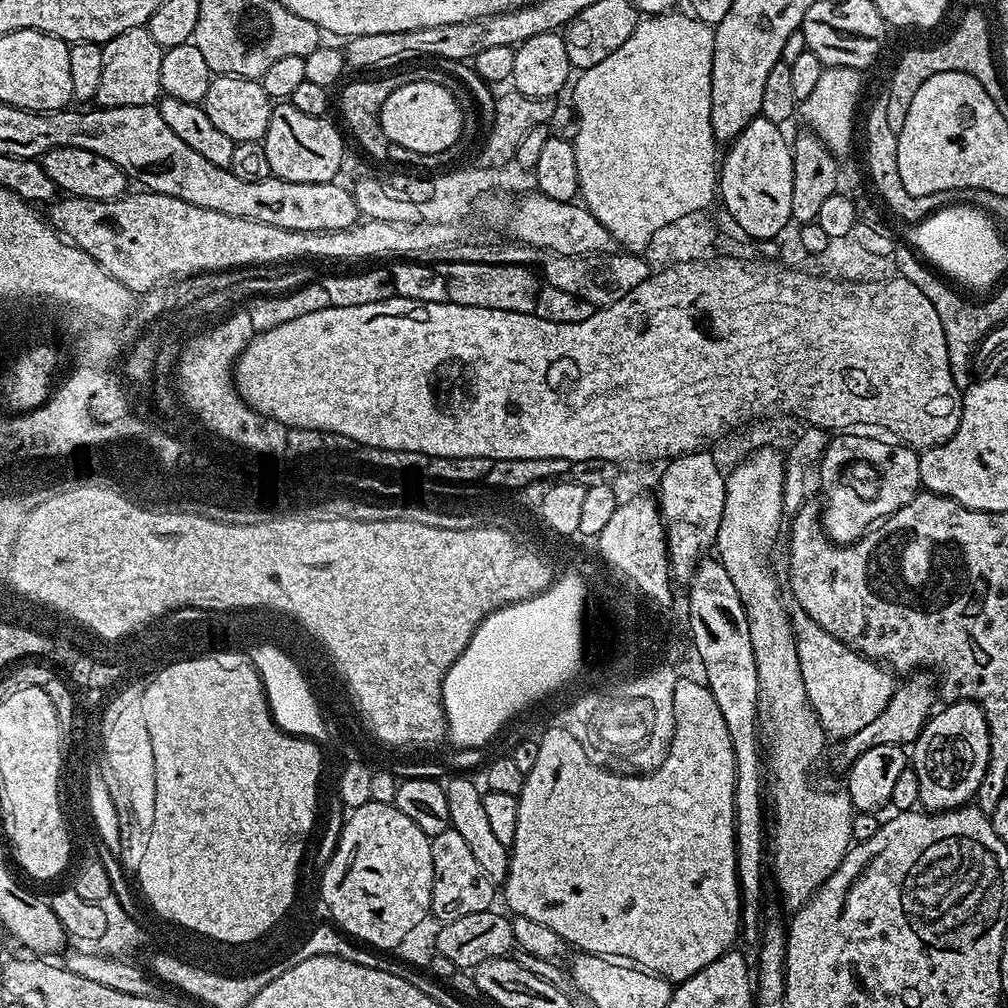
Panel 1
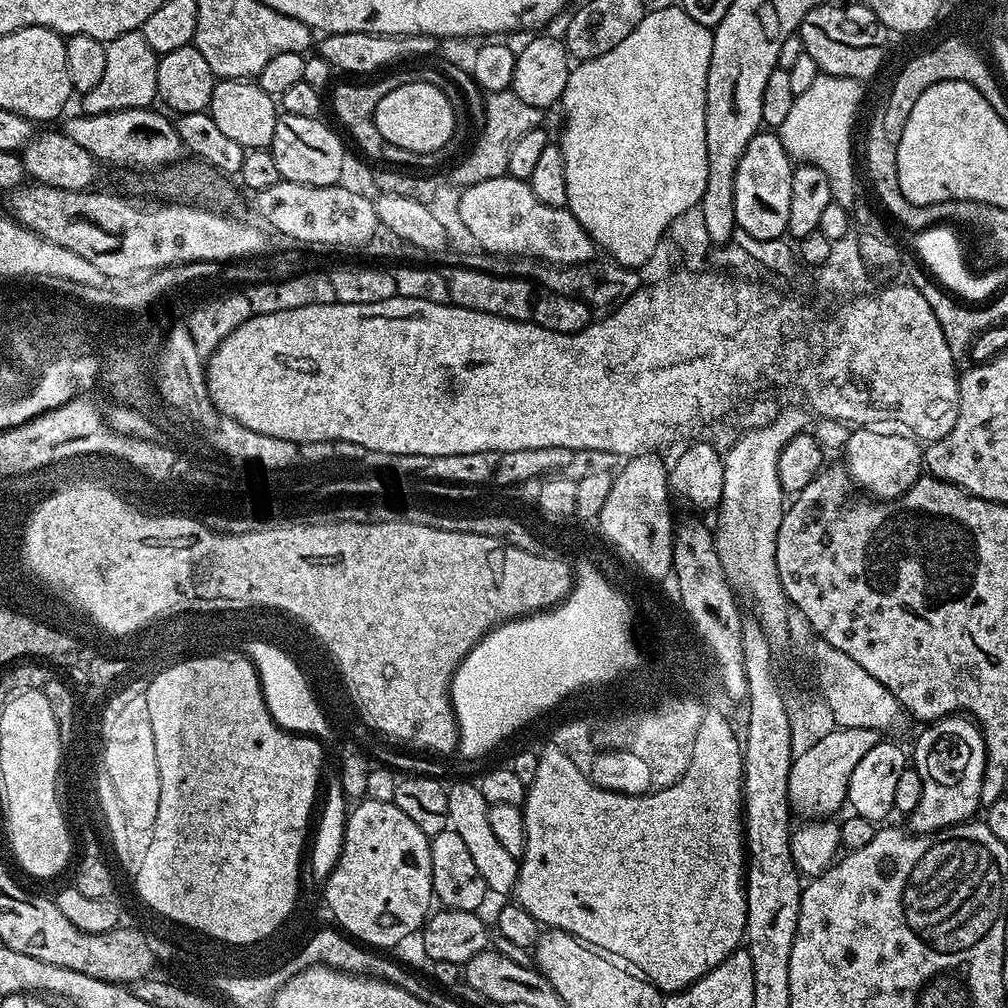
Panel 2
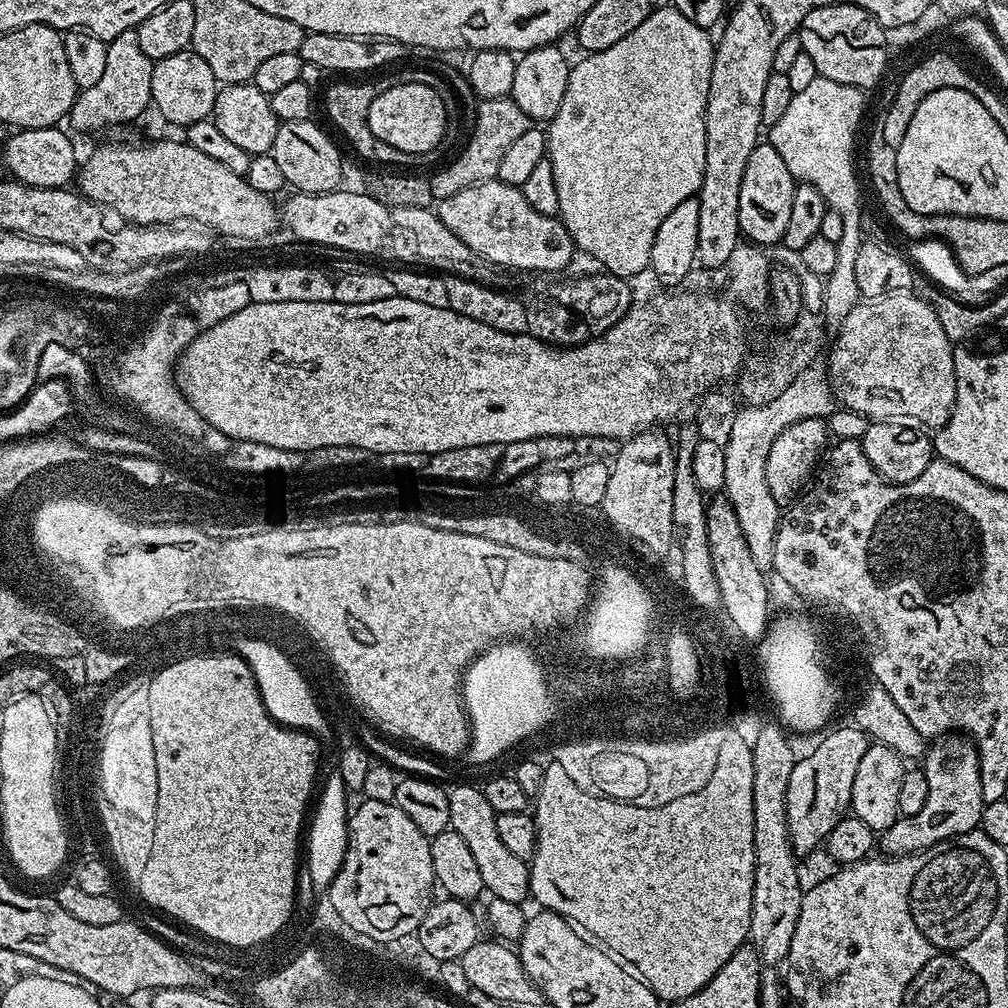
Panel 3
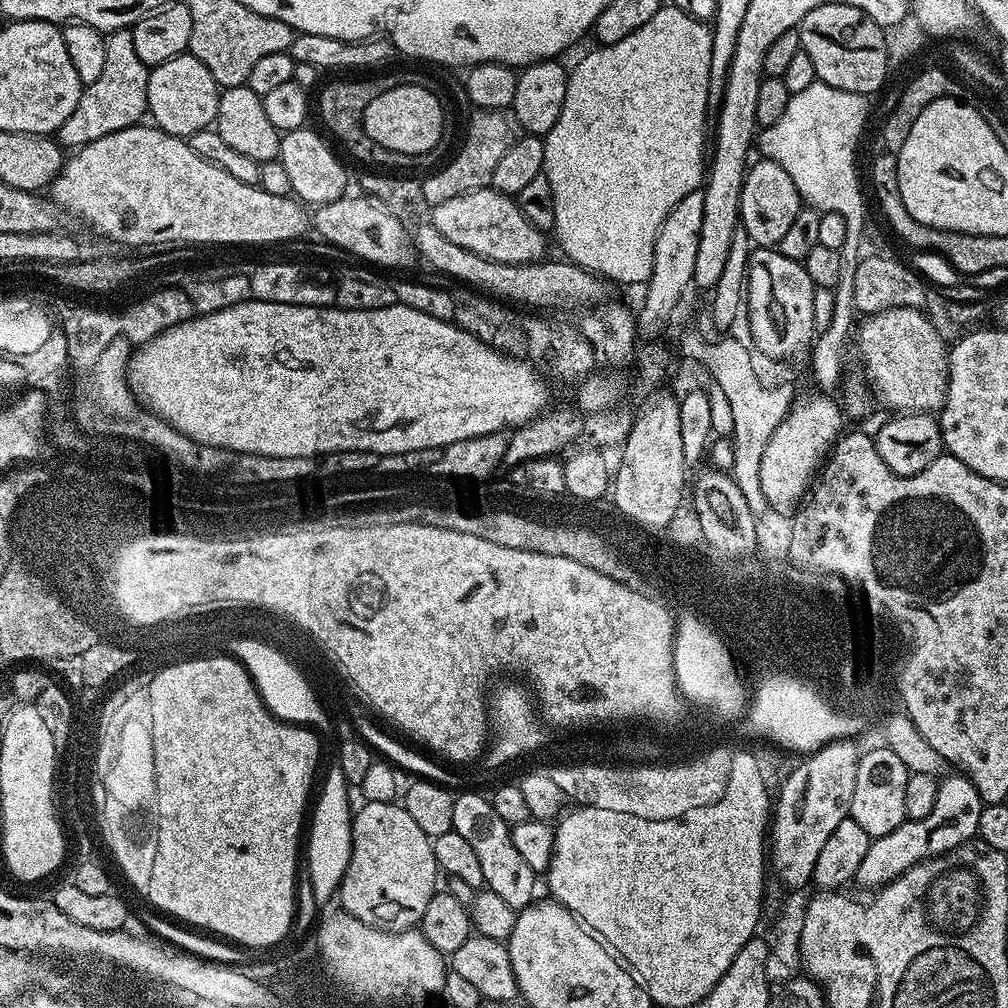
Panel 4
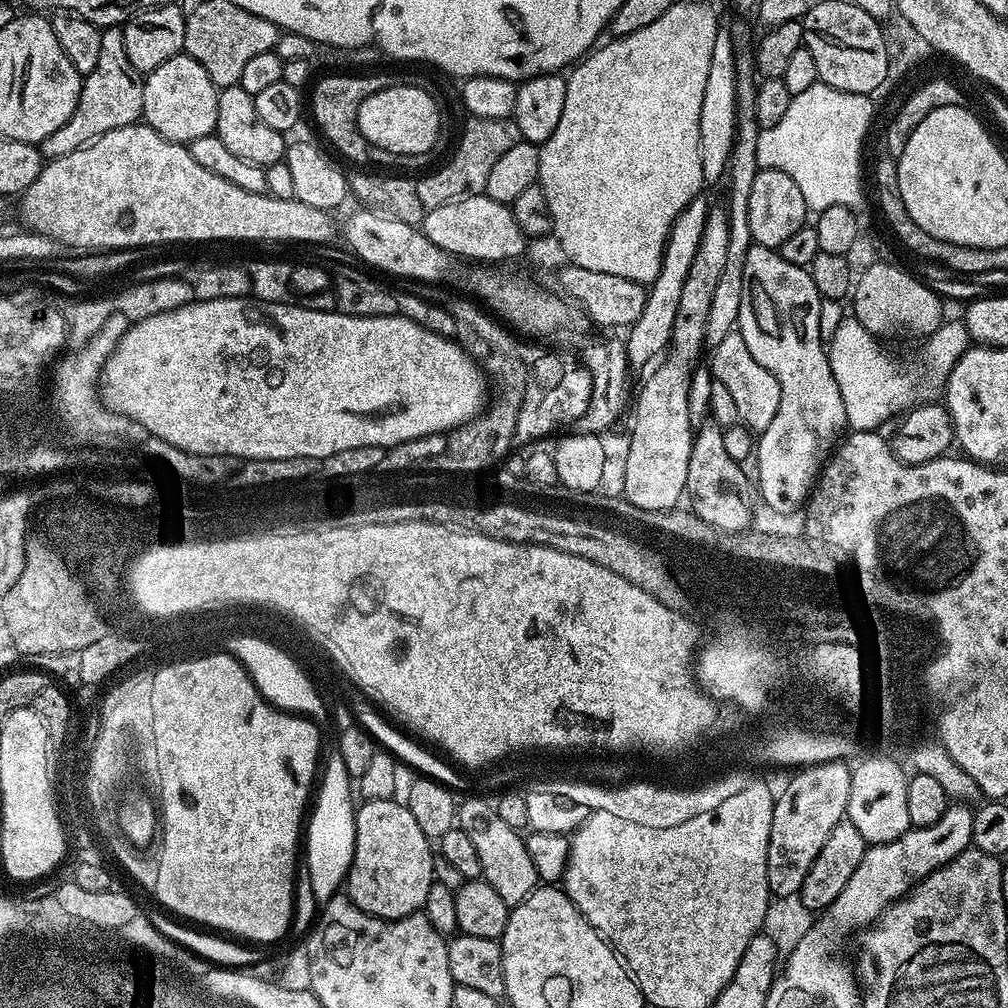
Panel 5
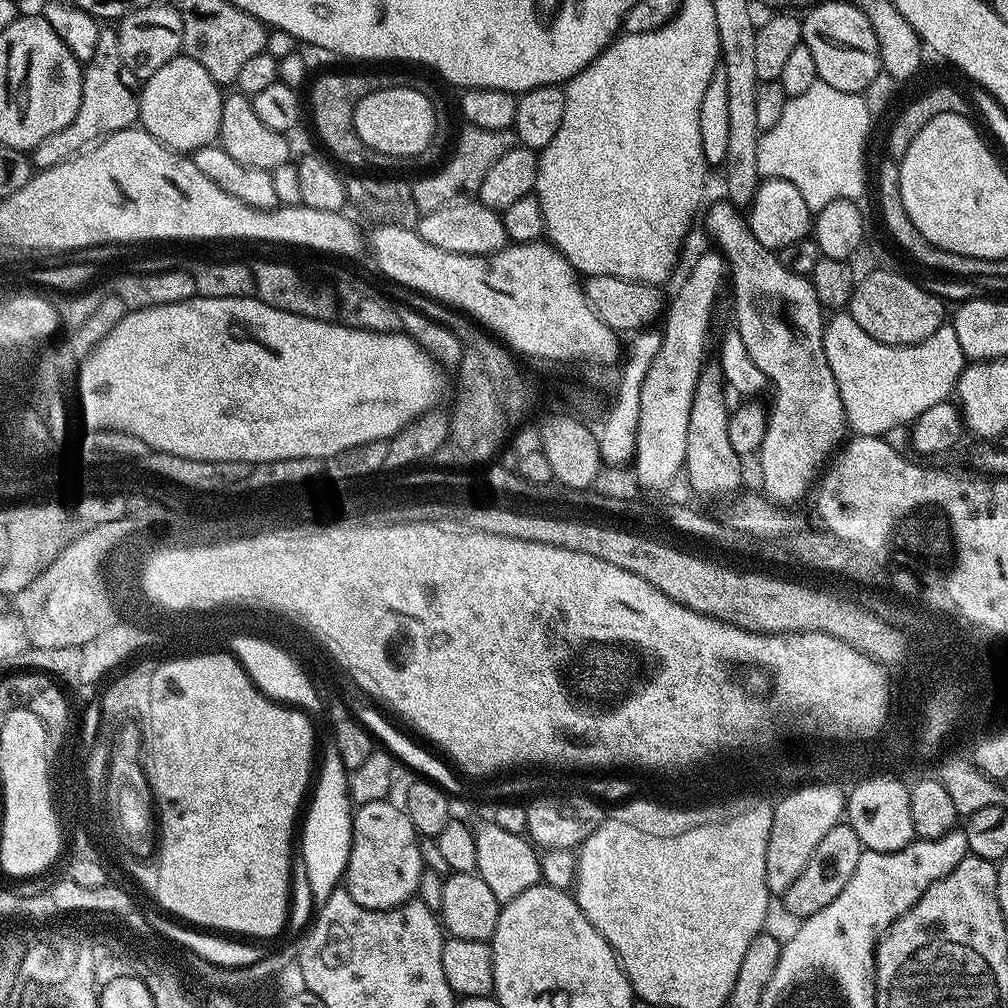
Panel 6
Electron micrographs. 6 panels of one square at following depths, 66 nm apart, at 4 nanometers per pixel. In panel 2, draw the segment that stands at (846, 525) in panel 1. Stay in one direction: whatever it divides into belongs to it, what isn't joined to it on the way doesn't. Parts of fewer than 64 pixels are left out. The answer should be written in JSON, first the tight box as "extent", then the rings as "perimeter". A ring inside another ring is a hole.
{"extent":[842,426,924,501],"perimeter":[[[860,426],[852,430],[842,455],[853,485],[857,489],[865,488],[869,492],[867,495],[877,501],[897,500],[920,479],[924,468],[924,448],[917,437],[900,430],[881,430],[876,426]]]}

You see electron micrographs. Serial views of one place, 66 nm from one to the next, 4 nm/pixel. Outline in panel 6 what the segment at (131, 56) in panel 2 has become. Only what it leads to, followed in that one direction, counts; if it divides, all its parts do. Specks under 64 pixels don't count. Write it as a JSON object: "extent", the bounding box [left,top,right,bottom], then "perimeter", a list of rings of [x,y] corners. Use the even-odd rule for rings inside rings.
{"extent":[30,27,140,169],"perimeter":[[[101,27],[98,46],[94,46],[94,58],[90,58],[83,65],[83,69],[82,102],[78,108],[78,114],[70,122],[70,126],[58,130],[32,149],[30,159],[33,169],[53,168],[62,162],[72,160],[95,148],[106,137],[112,136],[115,132],[121,132],[123,128],[131,128],[139,121],[140,101],[137,93],[131,92],[127,82],[124,81],[126,69],[115,27]]]}

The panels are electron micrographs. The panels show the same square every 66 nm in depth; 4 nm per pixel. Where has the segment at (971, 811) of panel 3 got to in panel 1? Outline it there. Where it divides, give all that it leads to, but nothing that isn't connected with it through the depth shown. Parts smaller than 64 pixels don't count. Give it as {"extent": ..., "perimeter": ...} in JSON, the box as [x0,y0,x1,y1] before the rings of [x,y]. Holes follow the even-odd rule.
{"extent":[910,700,990,812],"perimeter":[[[953,700],[943,705],[944,709],[933,711],[924,728],[918,734],[916,743],[910,748],[910,766],[918,774],[920,783],[921,809],[934,812],[949,812],[951,808],[965,807],[975,797],[978,786],[986,774],[990,738],[988,723],[983,710],[973,700]]]}

